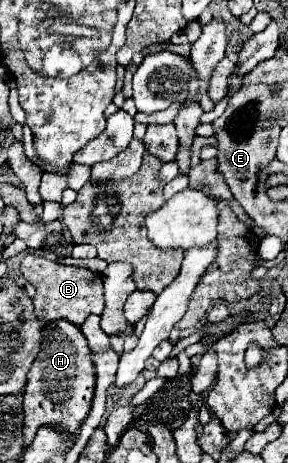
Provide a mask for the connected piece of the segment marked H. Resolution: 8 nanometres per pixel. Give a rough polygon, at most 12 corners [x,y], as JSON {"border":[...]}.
{"border":[[46,324],[24,388],[24,446],[74,434],[96,368],[80,328]]}

